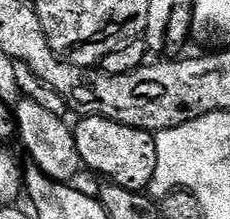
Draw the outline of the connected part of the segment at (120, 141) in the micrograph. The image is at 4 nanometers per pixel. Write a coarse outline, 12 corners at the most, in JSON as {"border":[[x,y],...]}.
{"border":[[100,116],[74,125],[84,169],[150,189],[155,137]]}

